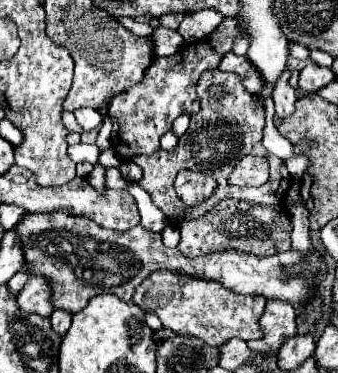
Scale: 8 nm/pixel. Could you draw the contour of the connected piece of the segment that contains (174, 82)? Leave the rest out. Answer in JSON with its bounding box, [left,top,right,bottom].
[110,18,236,160]

